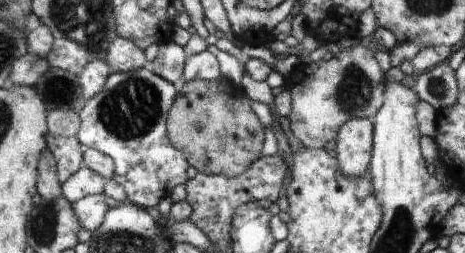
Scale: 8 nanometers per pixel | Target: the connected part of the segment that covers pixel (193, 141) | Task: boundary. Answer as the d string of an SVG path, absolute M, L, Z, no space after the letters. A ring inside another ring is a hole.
M191 80L179 84L179 96L171 108L167 130L171 142L187 154L187 160L199 174L239 178L259 158L265 140L265 128L251 110L249 98L239 84Z

